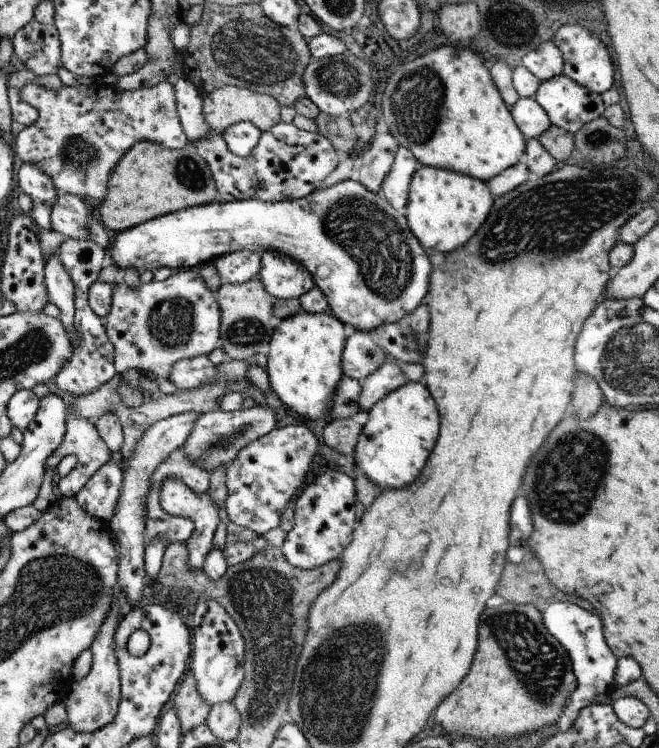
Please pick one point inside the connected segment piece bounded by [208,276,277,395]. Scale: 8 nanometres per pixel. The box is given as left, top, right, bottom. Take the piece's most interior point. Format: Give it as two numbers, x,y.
247,323

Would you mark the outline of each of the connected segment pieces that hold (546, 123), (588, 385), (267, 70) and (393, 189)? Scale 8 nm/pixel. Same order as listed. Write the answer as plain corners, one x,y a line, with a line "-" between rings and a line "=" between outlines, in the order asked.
519,97
514,106
509,107
516,126
527,139
537,138
551,125
546,110
533,98
=
577,374
569,414
573,413
582,420
588,420
603,403
603,394
598,382
592,376
=
204,2
203,5
200,22
194,28
190,28
189,45
180,56
182,57
181,75
192,81
204,96
226,85
244,87
263,95
270,95
279,102
280,106
286,107
292,107
299,98
305,96
303,72
310,64
312,56
308,41
300,31
273,23
262,12
259,4
220,6
216,3
=
399,146
394,164
382,182
380,194
396,210
403,212
408,202
408,190
412,176
416,170
420,170
423,164
414,158
414,154
404,146

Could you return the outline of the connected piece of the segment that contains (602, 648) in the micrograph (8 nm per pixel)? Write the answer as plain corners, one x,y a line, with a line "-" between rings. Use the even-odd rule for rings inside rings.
555,601
546,602
539,607
542,613
542,620
548,632
554,635
556,640
567,650
573,668
574,676
577,678
576,690
570,694
564,714
558,719
558,732
566,732
578,718
580,710
585,706
596,703
598,696
608,695
614,686
614,675
616,674
617,658
607,645
604,638
602,620
586,612
584,608
572,604
572,602

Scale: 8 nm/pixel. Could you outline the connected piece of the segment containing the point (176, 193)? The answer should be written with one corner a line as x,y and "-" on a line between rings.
152,141
137,142
114,166
108,195
99,206
100,220
110,233
122,233
152,218
214,203
216,192
216,179
209,163
192,145
170,149

